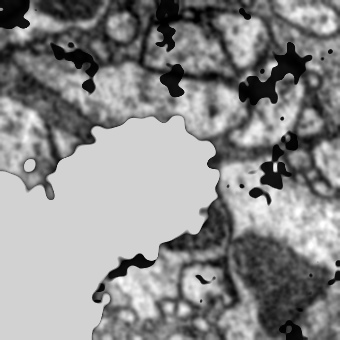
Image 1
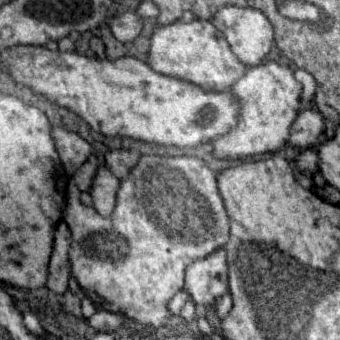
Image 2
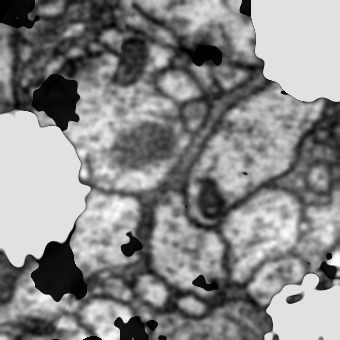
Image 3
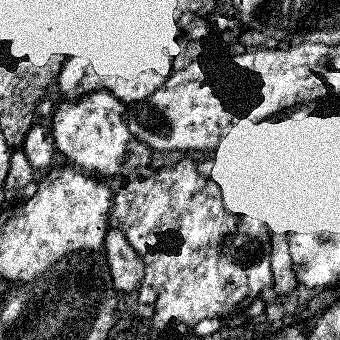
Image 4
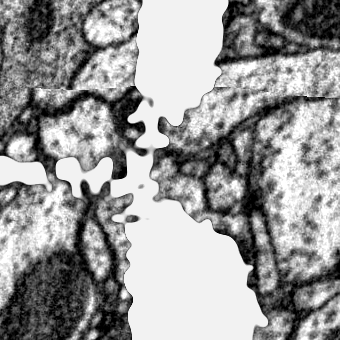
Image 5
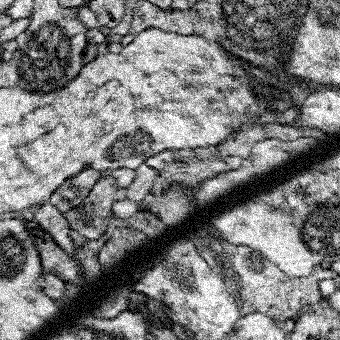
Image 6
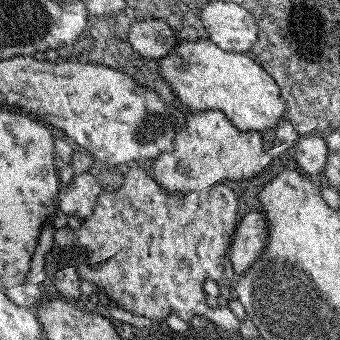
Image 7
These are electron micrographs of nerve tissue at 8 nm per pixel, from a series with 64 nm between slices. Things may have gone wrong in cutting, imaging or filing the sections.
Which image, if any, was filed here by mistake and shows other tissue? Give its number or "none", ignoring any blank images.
6

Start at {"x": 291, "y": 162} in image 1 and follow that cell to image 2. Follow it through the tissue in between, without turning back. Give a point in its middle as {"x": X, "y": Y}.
{"x": 308, "y": 162}

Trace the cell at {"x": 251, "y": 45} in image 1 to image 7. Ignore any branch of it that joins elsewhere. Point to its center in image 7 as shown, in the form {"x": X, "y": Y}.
{"x": 232, "y": 29}

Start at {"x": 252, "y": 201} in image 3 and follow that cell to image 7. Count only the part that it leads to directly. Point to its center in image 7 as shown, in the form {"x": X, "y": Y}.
{"x": 204, "y": 77}

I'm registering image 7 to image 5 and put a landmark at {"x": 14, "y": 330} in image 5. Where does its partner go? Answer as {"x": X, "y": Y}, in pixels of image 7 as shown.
{"x": 321, "y": 325}

